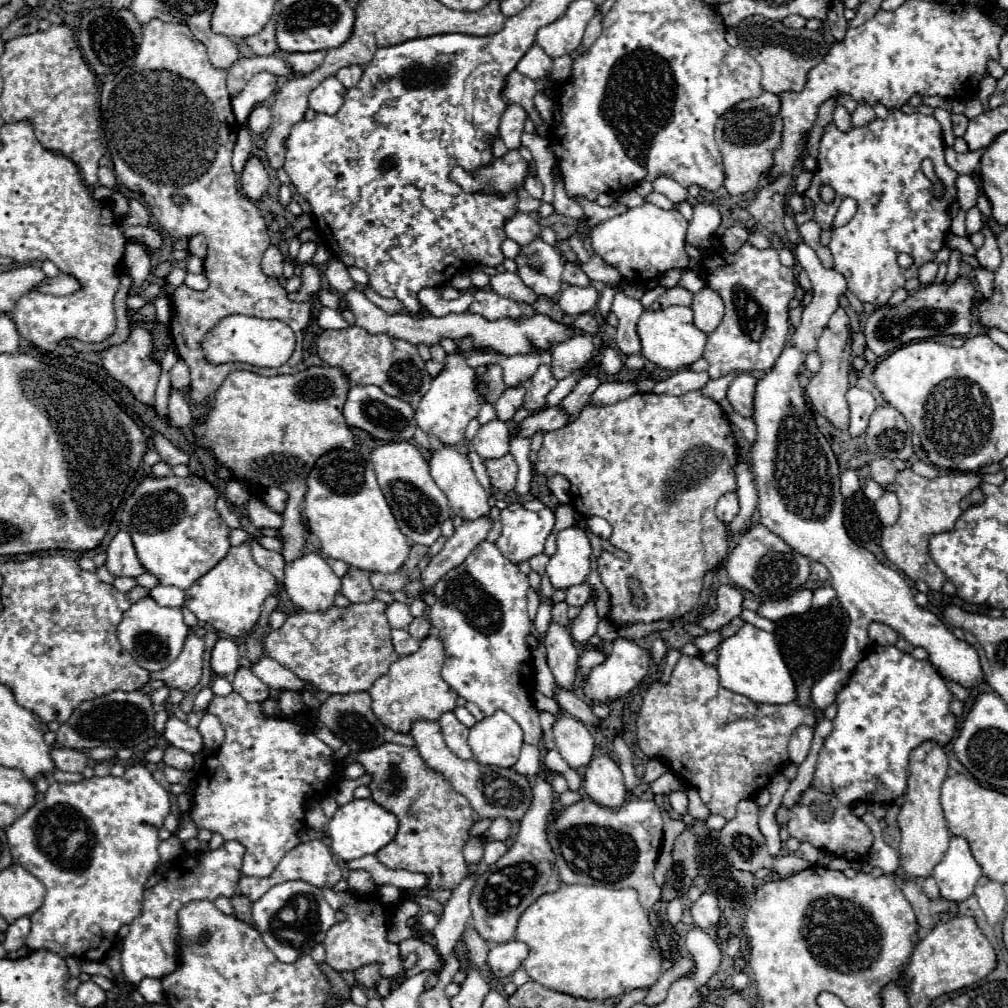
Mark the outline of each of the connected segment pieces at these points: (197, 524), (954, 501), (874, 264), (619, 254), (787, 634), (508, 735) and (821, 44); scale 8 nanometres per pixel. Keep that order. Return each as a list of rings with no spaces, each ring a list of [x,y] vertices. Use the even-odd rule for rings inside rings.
[[[199,476],[145,478],[123,506],[125,524],[137,548],[137,556],[147,572],[159,576],[161,584],[187,590],[211,568],[215,568],[231,548],[229,526],[215,508],[215,488]]]
[[[993,464],[991,468],[981,468],[979,476],[947,476],[941,474],[935,480],[923,478],[919,474],[915,474],[911,468],[905,468],[901,472],[897,472],[897,480],[895,480],[895,494],[901,502],[901,518],[893,524],[883,528],[881,534],[881,548],[885,550],[885,556],[889,562],[893,562],[905,576],[913,581],[922,580],[933,590],[933,592],[941,592],[943,584],[945,584],[945,576],[941,572],[941,568],[933,562],[931,554],[929,554],[929,538],[935,534],[943,534],[943,532],[951,532],[955,528],[955,522],[959,520],[959,516],[963,514],[961,510],[961,500],[965,496],[971,494],[971,490],[981,486],[981,476],[983,474],[995,474],[999,470],[999,464]]]
[[[901,108],[889,110],[885,120],[875,118],[867,126],[853,126],[849,132],[841,132],[831,122],[821,138],[817,162],[819,168],[803,196],[813,202],[813,220],[823,230],[833,232],[829,250],[835,258],[835,270],[845,276],[849,292],[861,302],[885,306],[895,290],[903,288],[909,278],[919,276],[923,264],[935,260],[951,232],[949,208],[957,200],[955,184],[959,174],[945,164],[941,126],[933,116],[923,116],[919,112],[905,114]],[[925,158],[933,162],[937,178],[947,188],[947,196],[941,200],[933,196],[931,182],[921,172],[921,162]],[[821,184],[829,184],[835,190],[835,200],[831,204],[821,202]],[[843,198],[853,198],[859,204],[857,214],[845,226],[833,230],[833,218]],[[901,252],[915,260],[907,270],[897,264]]]
[[[643,204],[595,226],[589,238],[595,254],[599,254],[607,264],[617,266],[623,272],[625,280],[633,284],[647,284],[649,280],[663,276],[667,270],[685,270],[689,266],[689,256],[685,252],[685,234],[687,220],[679,210],[663,210],[653,204]]]
[[[839,600],[825,608],[815,608],[799,616],[789,616],[779,622],[775,622],[775,640],[779,644],[781,656],[797,684],[797,702],[803,706],[811,704],[811,688],[813,684],[823,678],[827,672],[833,670],[833,664],[839,660],[843,642],[845,642],[845,632],[847,632],[847,614],[841,608]]]
[[[495,712],[471,728],[469,746],[479,764],[511,768],[521,754],[523,730],[509,714]]]
[[[751,16],[745,18],[737,26],[739,44],[761,64],[763,78],[761,86],[767,92],[783,94],[783,92],[801,92],[807,84],[807,74],[811,68],[815,68],[825,54],[829,52],[829,42],[823,32],[815,32],[809,28],[787,28],[781,22],[767,20],[763,16]]]

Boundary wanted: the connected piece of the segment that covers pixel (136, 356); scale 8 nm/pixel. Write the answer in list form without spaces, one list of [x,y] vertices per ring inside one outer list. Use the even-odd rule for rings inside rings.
[[[135,322],[131,326],[131,334],[129,338],[119,344],[119,346],[111,346],[107,350],[101,352],[101,364],[105,368],[105,372],[109,376],[113,376],[117,382],[121,382],[123,386],[129,388],[129,392],[141,400],[147,406],[155,404],[155,388],[159,382],[159,374],[161,374],[161,364],[157,364],[153,360],[153,340],[151,340],[151,332],[141,324]]]

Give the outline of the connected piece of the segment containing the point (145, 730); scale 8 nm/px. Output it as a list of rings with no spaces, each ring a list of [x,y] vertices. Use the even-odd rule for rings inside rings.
[[[135,690],[135,692],[111,692],[101,698],[95,698],[91,702],[83,702],[67,722],[61,724],[57,730],[57,744],[61,748],[73,748],[73,750],[85,750],[85,748],[135,748],[141,742],[145,742],[149,736],[153,736],[153,702],[147,692]]]

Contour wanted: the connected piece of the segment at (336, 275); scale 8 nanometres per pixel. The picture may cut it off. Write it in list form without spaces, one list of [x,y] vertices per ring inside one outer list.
[[[329,262],[329,268],[327,268],[325,276],[327,276],[329,284],[331,284],[337,292],[341,292],[341,294],[349,292],[349,290],[355,286],[355,282],[349,278],[347,266],[345,266],[343,262]]]

